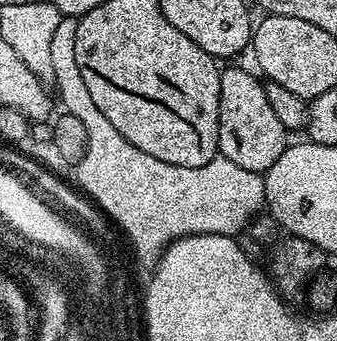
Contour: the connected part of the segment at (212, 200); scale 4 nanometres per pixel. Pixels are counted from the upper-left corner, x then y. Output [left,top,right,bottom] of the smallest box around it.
[51,16,265,261]

